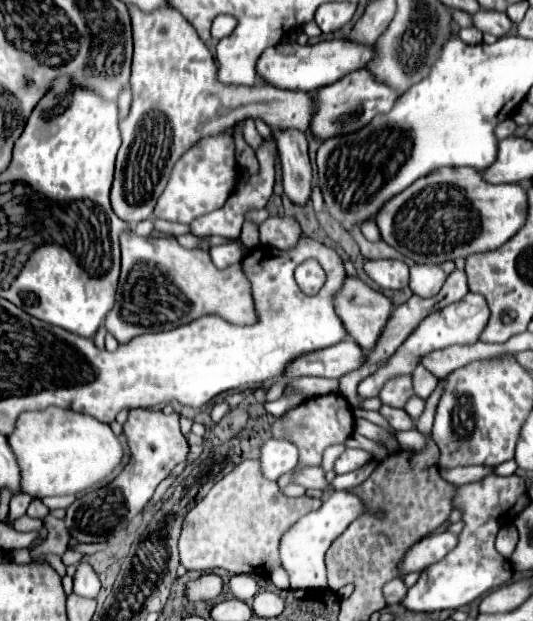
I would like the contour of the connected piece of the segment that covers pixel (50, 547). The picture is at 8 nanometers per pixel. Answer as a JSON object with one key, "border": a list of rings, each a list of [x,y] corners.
{"border":[[[44,516],[42,518],[46,530],[48,530],[48,538],[46,542],[42,542],[42,546],[36,546],[30,550],[32,558],[40,558],[42,554],[56,554],[56,556],[62,556],[68,548],[68,532],[66,532],[66,526],[62,520],[54,518],[54,516]]]}

